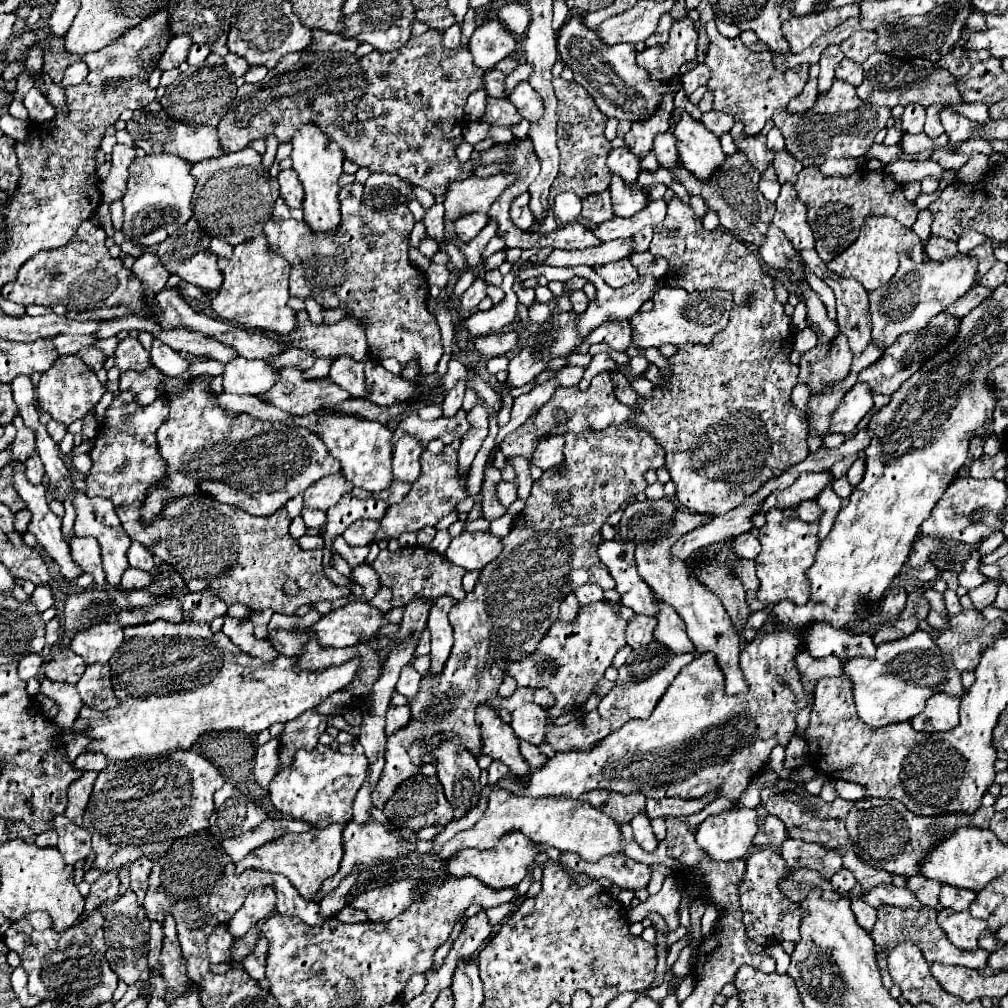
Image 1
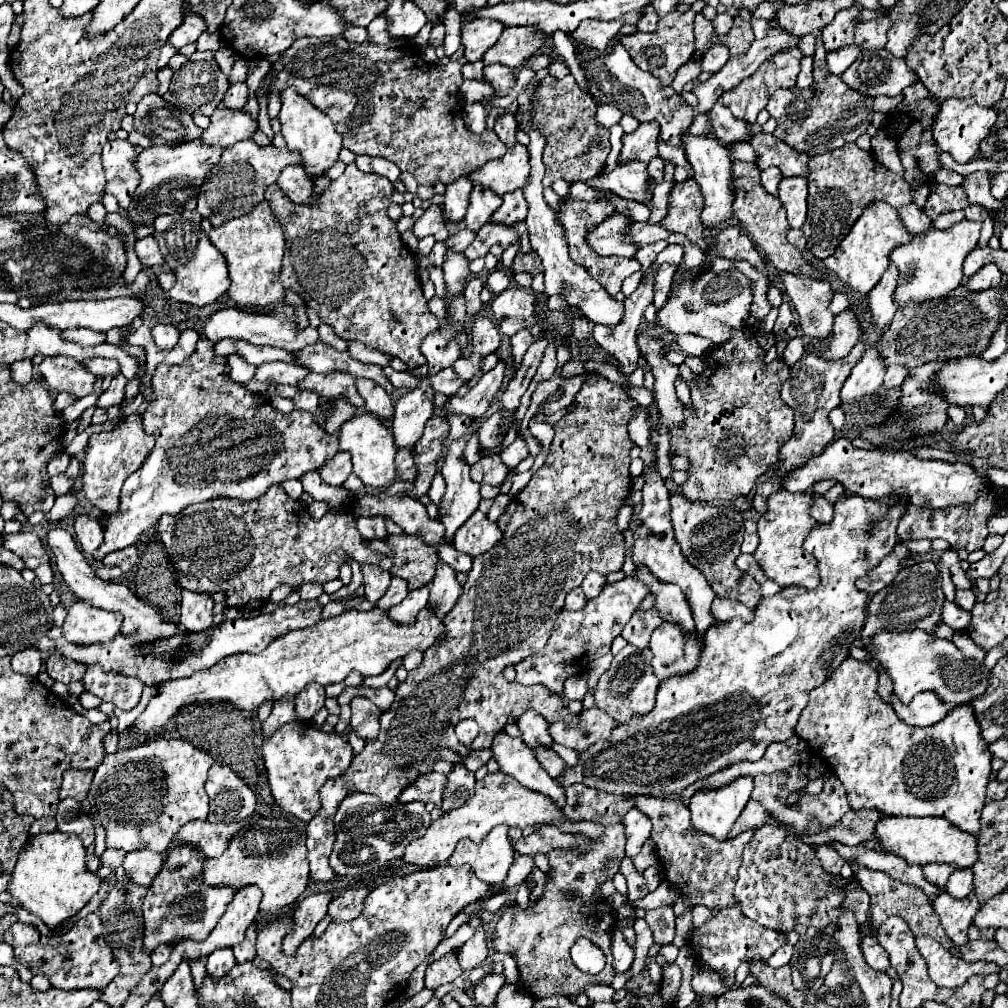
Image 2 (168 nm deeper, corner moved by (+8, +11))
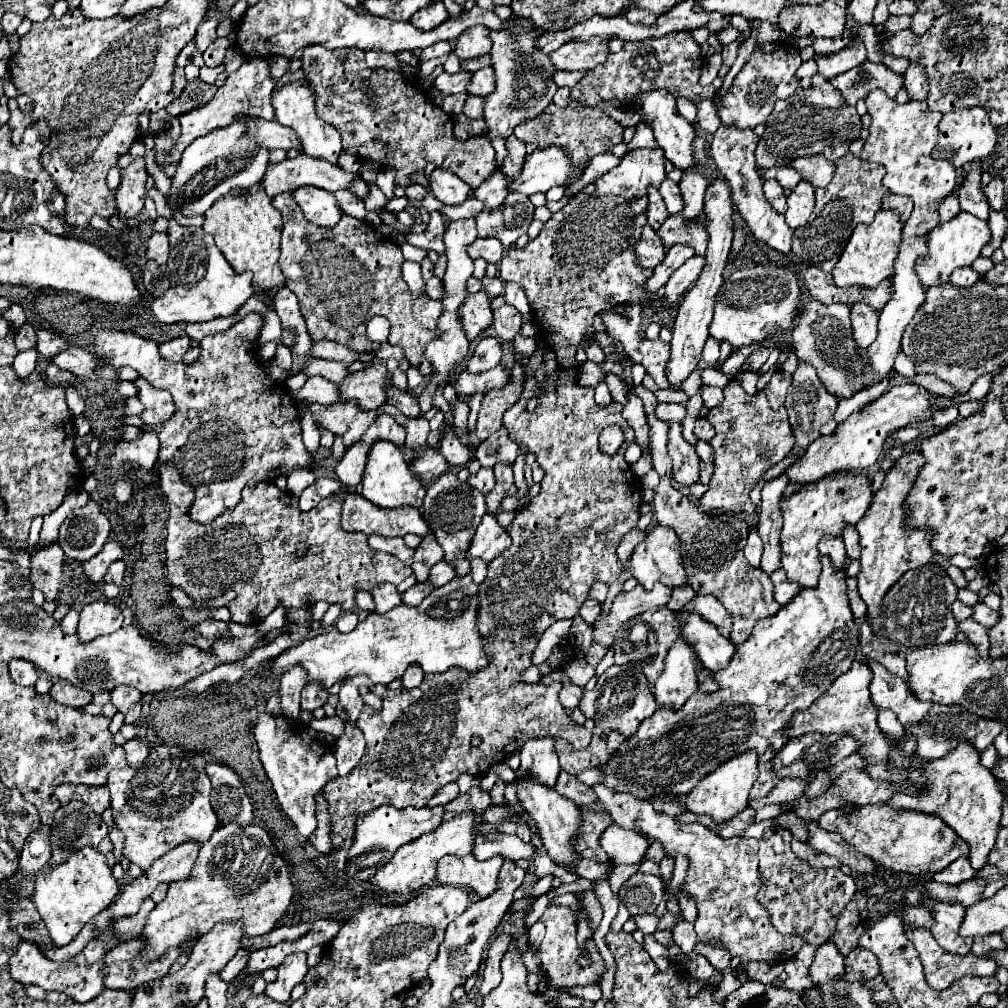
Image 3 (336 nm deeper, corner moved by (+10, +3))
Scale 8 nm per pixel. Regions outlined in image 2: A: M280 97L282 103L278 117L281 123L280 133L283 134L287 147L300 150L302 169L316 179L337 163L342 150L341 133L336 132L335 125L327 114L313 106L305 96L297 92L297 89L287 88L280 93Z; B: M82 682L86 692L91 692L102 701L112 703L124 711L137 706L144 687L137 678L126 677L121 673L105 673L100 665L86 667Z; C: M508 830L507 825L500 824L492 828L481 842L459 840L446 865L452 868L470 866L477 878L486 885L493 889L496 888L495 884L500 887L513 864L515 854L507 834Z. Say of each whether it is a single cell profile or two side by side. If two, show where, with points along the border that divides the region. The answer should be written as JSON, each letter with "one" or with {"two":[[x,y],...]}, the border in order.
{"A":"one","B":"one","C":"one"}

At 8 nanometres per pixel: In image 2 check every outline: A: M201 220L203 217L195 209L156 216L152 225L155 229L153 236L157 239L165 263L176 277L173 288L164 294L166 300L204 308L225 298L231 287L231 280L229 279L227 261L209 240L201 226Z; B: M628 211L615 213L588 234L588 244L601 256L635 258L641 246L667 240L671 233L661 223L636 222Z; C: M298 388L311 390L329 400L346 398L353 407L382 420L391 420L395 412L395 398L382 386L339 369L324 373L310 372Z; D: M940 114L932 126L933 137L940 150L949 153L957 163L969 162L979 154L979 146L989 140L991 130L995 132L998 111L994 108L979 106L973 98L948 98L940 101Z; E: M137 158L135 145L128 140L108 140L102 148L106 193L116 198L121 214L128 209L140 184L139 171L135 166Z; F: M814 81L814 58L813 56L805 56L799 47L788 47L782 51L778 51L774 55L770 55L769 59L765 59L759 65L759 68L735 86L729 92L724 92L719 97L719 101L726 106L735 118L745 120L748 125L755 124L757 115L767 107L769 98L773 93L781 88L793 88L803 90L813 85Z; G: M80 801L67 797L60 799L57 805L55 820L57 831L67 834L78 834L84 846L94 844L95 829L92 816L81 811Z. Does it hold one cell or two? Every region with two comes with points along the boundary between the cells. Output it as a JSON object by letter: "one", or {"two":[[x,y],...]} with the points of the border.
{"A":"one","B":{"two":[[633,220],[627,226],[624,236],[640,246]]},"C":{"two":[[356,378],[355,385],[357,391],[364,400],[363,409]]},"D":"one","E":"one","F":{"two":[[804,55],[799,60],[799,71],[795,80],[795,86]]},"G":"one"}

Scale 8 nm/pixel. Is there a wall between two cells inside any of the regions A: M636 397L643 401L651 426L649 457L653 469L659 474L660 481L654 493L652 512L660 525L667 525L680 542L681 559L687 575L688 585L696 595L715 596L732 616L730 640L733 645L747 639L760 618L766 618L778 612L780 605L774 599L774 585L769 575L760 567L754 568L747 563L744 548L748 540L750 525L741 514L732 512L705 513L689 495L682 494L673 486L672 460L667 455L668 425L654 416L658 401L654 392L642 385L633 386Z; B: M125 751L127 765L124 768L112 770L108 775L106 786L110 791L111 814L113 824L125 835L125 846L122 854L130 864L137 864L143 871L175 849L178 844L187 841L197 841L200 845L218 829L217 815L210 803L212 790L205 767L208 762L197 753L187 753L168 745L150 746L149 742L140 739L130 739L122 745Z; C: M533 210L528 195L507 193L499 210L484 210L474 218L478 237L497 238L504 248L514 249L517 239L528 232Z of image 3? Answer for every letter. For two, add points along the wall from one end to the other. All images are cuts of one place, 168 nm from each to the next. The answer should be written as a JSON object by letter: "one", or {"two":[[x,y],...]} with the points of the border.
{"A":"one","B":{"two":[[150,746],[147,755],[141,762],[127,765]]},"C":"one"}

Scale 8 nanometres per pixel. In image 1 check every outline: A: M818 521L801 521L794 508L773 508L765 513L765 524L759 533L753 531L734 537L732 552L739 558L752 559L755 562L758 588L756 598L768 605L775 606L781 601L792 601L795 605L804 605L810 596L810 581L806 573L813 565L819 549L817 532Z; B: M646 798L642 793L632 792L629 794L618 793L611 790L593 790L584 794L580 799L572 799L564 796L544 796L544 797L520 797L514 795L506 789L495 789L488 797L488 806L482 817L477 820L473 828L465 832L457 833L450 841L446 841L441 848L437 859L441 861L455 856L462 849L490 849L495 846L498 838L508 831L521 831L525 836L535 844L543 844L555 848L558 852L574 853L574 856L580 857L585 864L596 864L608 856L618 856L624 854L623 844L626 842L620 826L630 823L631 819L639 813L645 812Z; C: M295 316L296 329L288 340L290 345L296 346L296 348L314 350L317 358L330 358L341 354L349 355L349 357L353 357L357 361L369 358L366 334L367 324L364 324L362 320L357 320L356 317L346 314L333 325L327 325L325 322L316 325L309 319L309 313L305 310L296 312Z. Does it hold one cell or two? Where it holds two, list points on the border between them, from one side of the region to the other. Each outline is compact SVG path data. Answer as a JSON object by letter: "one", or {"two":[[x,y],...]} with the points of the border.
{"A":{"two":[[756,533],[760,550],[754,559]]},"B":{"two":[[579,800],[583,800],[605,812],[619,826]]},"C":"one"}

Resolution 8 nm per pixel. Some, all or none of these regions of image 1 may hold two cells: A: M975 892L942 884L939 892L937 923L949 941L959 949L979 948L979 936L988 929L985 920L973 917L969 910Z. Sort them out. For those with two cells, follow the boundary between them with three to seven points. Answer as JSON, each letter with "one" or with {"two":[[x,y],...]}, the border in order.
{"A":{"two":[[939,908],[948,907],[958,911],[968,910]]}}

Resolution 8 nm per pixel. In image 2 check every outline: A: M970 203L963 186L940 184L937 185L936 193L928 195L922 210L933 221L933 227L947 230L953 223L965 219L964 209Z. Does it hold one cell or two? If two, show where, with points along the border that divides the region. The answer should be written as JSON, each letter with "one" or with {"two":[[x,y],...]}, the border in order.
{"A":{"two":[[963,210],[944,210],[933,221]]}}

